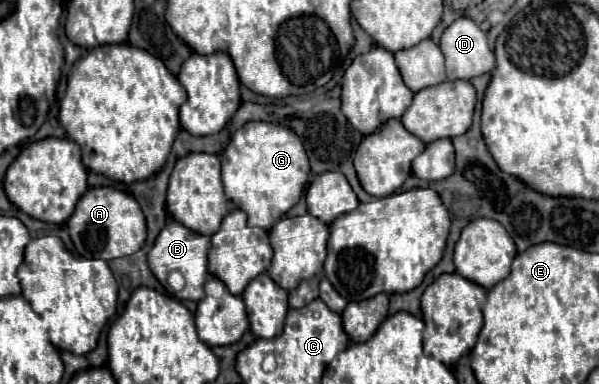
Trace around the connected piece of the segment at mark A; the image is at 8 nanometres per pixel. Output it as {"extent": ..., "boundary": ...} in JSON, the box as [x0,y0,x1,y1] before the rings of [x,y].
{"extent":[68,186,146,260],"boundary":[[[96,186],[90,188],[76,204],[74,214],[68,218],[68,230],[70,238],[76,246],[76,250],[84,258],[100,258],[100,260],[112,260],[120,256],[134,254],[140,250],[140,246],[146,240],[146,222],[144,214],[138,206],[138,202],[112,186]]]}

